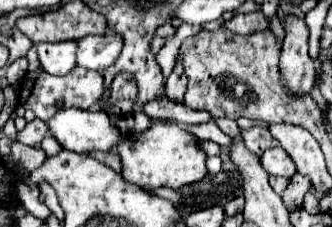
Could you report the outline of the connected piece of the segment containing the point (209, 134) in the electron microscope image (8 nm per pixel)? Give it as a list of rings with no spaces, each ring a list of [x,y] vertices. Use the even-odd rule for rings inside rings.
[[[206,122],[206,124],[200,124],[200,126],[186,126],[186,124],[178,124],[182,130],[194,134],[196,138],[200,140],[212,140],[216,142],[218,146],[226,146],[226,142],[230,142],[230,136],[226,136],[218,126],[216,122]]]

